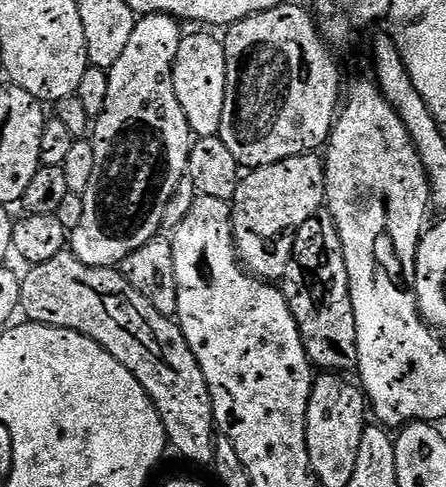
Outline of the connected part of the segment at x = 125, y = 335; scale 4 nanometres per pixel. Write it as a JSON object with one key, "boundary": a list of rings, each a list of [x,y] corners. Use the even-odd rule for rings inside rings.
{"boundary":[[[63,252],[29,269],[21,279],[21,313],[31,322],[75,330],[96,340],[136,376],[154,401],[169,445],[190,462],[213,463],[216,427],[210,389],[177,321],[148,304],[117,269],[91,265],[77,253]]]}

